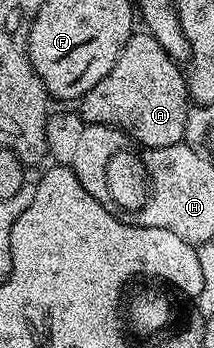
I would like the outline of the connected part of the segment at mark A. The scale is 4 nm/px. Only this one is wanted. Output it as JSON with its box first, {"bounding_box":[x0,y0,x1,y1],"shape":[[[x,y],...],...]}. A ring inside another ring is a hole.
{"bounding_box":[77,33,189,149],"shape":[[[135,33],[125,49],[121,49],[121,57],[117,57],[113,69],[83,95],[77,111],[85,122],[117,127],[134,142],[136,139],[143,149],[150,149],[184,142],[187,107],[189,96],[184,68],[157,45],[153,36]]]}

